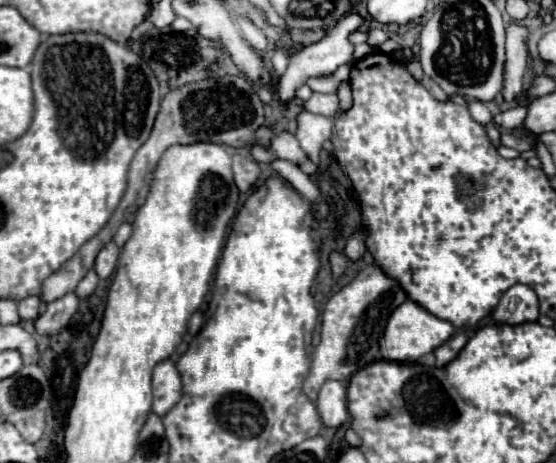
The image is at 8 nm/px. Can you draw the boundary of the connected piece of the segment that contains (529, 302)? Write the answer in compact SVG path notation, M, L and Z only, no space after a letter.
M515 284L501 296L493 318L503 324L535 322L539 318L539 298L533 288L525 284Z

